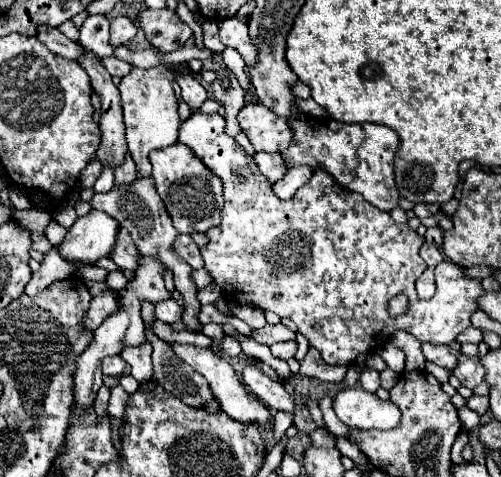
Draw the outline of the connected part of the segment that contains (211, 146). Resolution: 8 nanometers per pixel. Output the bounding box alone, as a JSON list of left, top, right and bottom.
[179,112,485,366]

